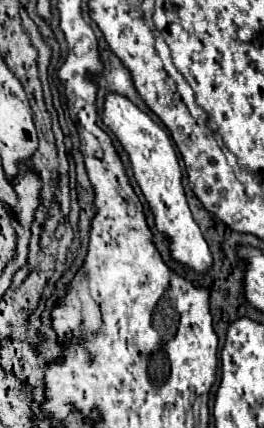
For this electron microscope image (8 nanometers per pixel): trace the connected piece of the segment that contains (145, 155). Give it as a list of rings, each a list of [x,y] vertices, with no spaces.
[[[109,94],[105,98],[105,110],[101,114],[101,120],[103,126],[113,136],[117,136],[117,140],[129,154],[135,180],[141,184],[141,192],[155,214],[155,226],[171,240],[171,256],[197,272],[207,272],[207,268],[211,266],[211,252],[189,210],[187,196],[183,190],[181,166],[169,134],[159,124],[155,124],[147,114],[143,114],[133,102],[119,94]]]

